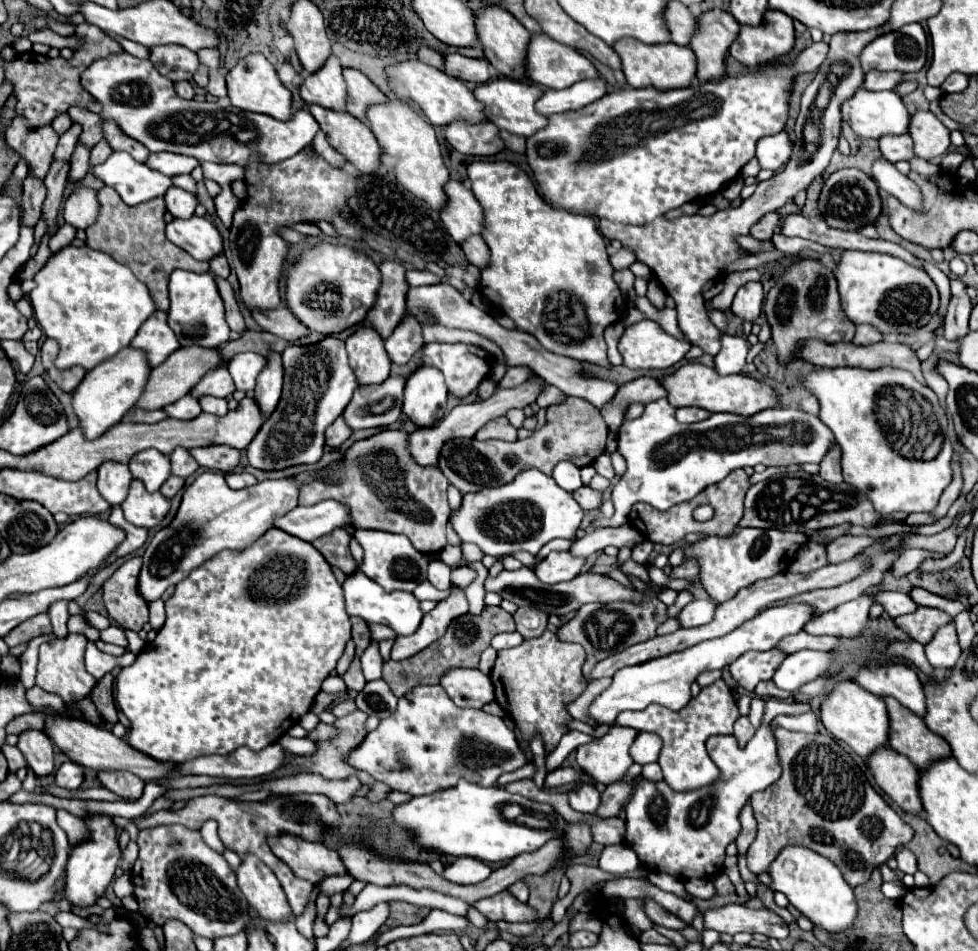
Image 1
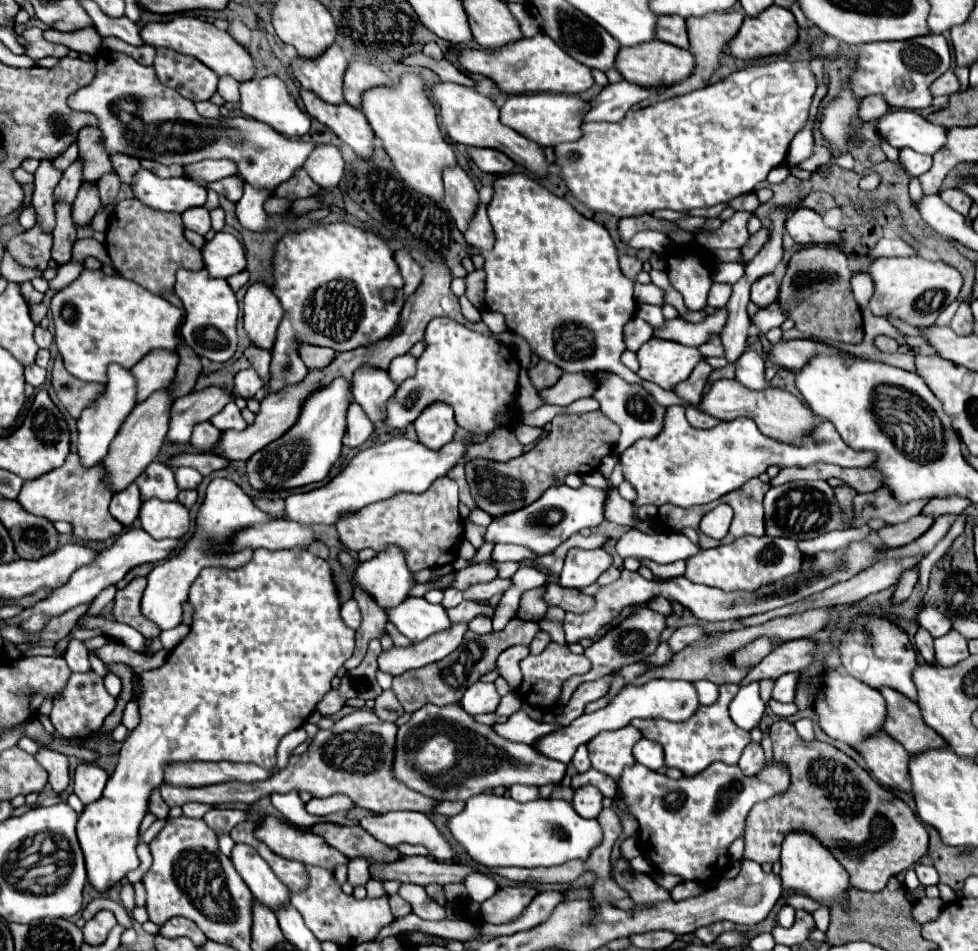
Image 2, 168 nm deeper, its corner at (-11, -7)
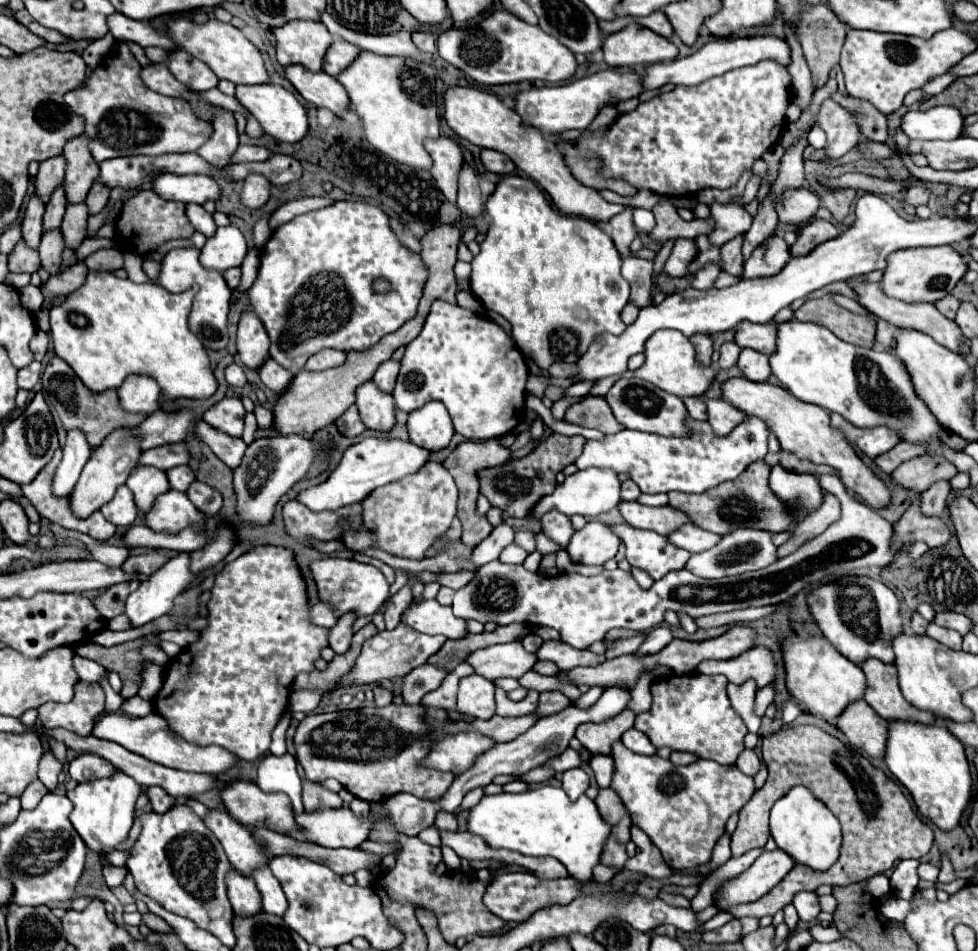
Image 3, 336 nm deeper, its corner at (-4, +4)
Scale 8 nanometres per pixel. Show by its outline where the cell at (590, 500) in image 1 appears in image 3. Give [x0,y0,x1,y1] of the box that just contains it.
[619,501,693,535]

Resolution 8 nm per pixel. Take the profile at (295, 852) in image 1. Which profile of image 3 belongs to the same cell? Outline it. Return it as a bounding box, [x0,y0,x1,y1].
[219,779,297,833]

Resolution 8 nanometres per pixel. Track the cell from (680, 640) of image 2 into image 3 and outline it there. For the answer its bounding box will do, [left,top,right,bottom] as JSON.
[635,625,673,655]

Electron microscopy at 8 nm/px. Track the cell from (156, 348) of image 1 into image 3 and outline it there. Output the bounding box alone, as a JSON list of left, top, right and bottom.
[117,375,159,415]

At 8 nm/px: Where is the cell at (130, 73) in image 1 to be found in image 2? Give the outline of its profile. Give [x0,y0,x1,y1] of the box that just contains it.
[68,50,316,190]

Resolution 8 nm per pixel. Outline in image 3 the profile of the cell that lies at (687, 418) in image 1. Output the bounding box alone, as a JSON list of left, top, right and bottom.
[683,397,707,421]

